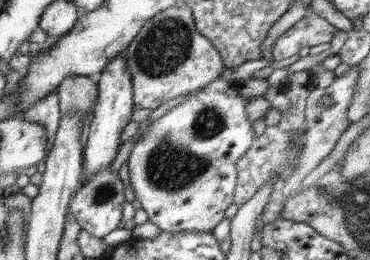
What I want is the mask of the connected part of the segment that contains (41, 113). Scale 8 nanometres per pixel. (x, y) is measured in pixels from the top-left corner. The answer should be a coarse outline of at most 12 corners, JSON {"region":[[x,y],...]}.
{"region":[[58,90],[26,109],[22,120],[46,127],[49,153],[61,120]]}

